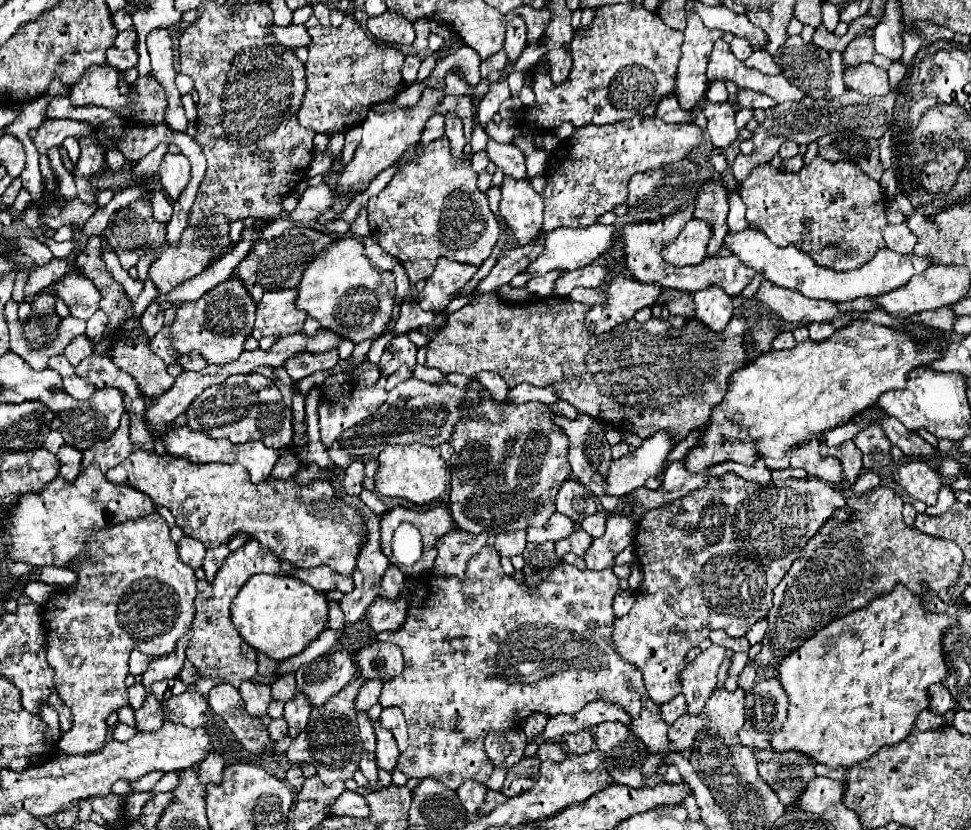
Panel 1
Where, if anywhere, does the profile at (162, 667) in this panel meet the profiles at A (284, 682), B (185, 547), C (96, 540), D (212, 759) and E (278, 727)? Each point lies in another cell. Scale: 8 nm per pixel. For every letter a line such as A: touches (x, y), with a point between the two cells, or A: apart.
A: apart
B: apart
C: touches (173, 648)
D: apart
E: apart

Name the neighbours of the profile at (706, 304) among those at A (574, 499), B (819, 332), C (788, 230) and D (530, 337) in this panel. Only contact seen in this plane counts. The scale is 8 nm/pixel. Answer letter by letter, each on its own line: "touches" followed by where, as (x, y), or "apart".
A: apart
B: apart
C: apart
D: touches (708, 326)

